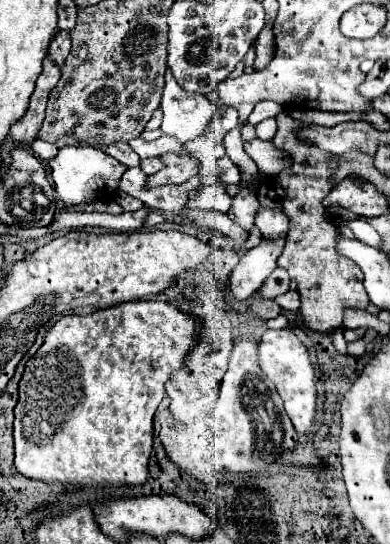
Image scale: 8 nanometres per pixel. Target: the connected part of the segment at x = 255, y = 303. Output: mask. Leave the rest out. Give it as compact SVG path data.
M253 298L253 300L251 300L251 306L249 306L249 312L251 312L255 318L270 320L274 319L275 316L279 316L282 313L282 308L275 304L275 300Z

